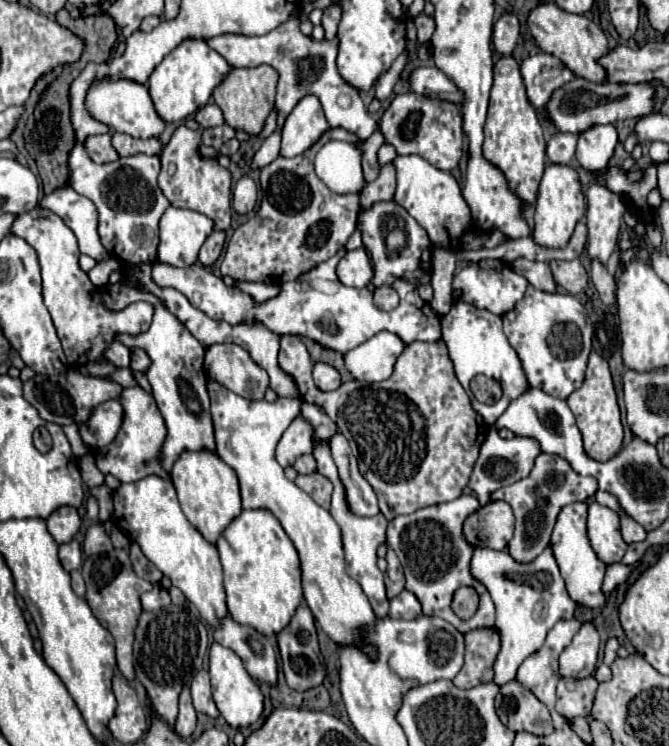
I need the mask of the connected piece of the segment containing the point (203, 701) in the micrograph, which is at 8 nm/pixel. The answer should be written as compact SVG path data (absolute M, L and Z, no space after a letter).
M198 671L192 679L192 701L194 701L194 709L196 711L202 711L210 717L216 717L218 715L218 709L214 705L214 699L212 699L212 693L210 693L210 677L208 677L208 671Z

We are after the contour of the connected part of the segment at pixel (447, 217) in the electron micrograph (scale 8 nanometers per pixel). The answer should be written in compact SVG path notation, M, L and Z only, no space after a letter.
M406 155L406 157L396 157L392 161L396 167L398 175L398 189L394 195L394 201L404 207L420 227L428 231L428 237L434 247L450 247L458 249L460 235L464 235L470 225L470 207L466 205L458 181L448 173L432 167L426 159L418 155Z

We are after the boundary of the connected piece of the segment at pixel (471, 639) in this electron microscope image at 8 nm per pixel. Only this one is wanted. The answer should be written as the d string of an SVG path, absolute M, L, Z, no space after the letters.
M474 629L464 635L466 663L454 677L454 685L470 689L480 683L492 681L492 663L500 649L500 637L496 629Z

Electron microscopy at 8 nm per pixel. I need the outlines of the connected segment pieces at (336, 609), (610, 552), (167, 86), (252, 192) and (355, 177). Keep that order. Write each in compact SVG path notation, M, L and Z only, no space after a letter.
M208 381L210 411L216 437L216 453L228 463L240 479L240 495L244 509L268 509L282 523L282 529L300 555L302 591L312 615L324 633L338 645L352 645L362 631L376 619L362 587L346 573L340 527L332 515L314 503L314 499L284 477L284 469L276 461L276 445L288 425L298 417L300 399L278 397L276 403L248 401L216 381Z
M596 501L588 505L588 539L598 559L606 565L618 563L628 547L620 535L619 516Z
M202 39L184 41L164 57L164 61L154 69L154 73L148 79L148 91L158 115L170 123L184 121L186 117L194 115L202 105L210 101L210 95L226 79L230 69L232 69L230 63L218 51L210 49L206 41Z
M244 175L236 181L236 187L234 187L234 193L232 193L232 207L236 209L236 213L244 215L244 213L250 213L254 207L256 207L256 183Z
M328 141L316 155L316 175L334 193L360 191L364 185L360 149L344 141Z

